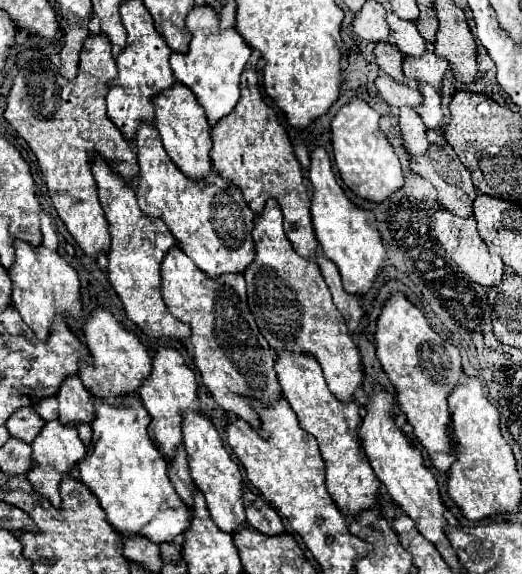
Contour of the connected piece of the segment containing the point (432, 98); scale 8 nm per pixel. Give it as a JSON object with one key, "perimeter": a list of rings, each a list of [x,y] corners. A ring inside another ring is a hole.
{"perimeter":[[[420,83],[420,93],[422,93],[424,101],[416,107],[418,115],[422,117],[422,121],[428,129],[440,129],[444,125],[444,115],[442,115],[442,109],[440,109],[438,91],[428,83]]]}

